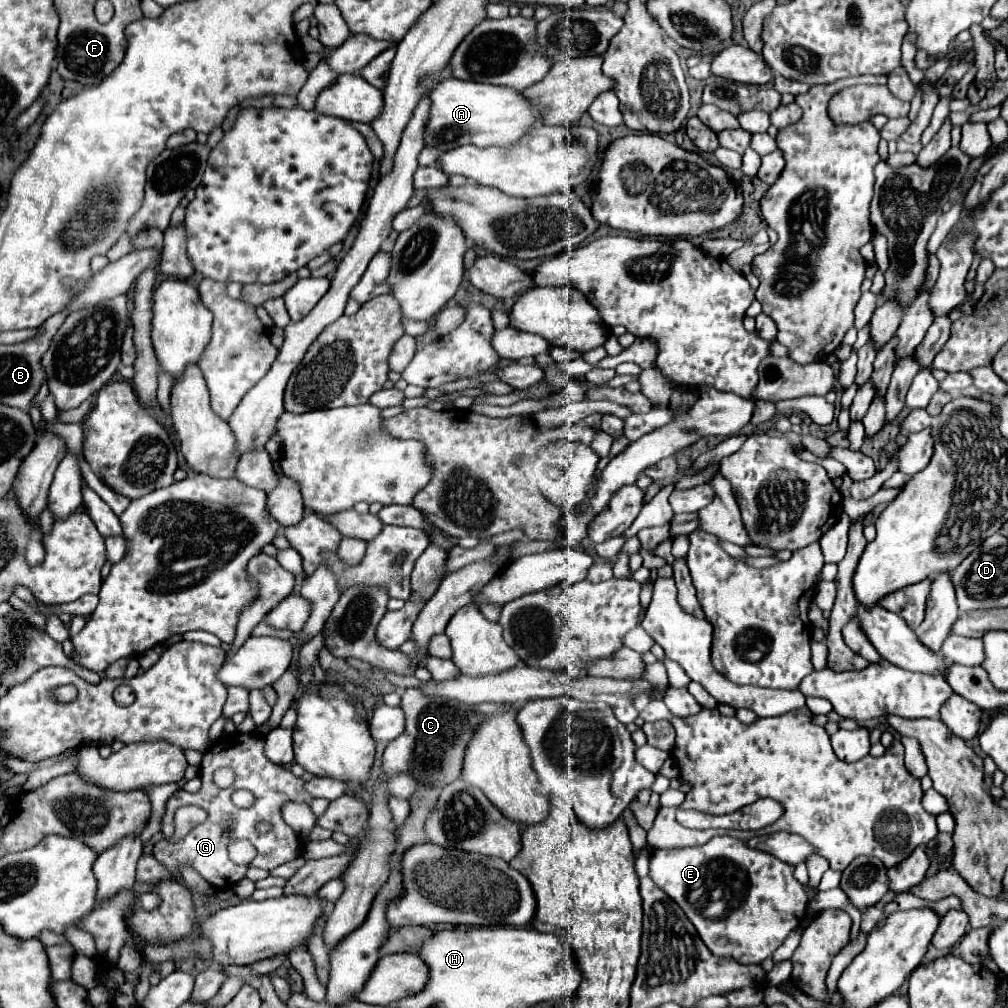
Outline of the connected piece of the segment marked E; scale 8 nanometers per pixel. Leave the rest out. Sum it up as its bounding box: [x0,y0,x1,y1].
[650,836,808,964]

